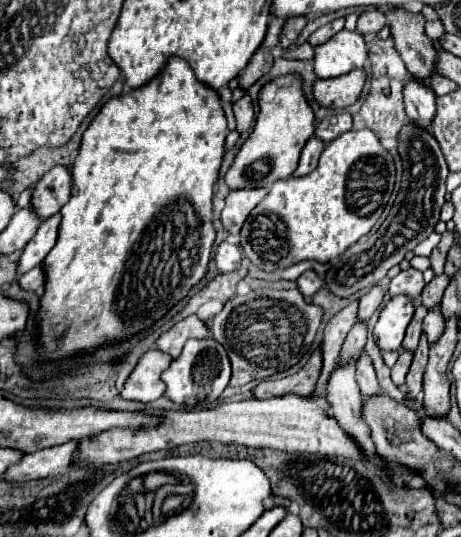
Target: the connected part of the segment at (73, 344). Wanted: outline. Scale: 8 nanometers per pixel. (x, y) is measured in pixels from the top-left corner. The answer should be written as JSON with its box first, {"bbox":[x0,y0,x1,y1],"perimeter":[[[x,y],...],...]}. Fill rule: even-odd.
{"bbox":[38,57,228,359],"perimeter":[[[178,57],[168,59],[166,67],[154,79],[150,79],[150,83],[138,89],[132,89],[126,95],[112,97],[102,105],[100,113],[92,119],[92,123],[82,135],[80,153],[72,165],[72,195],[70,195],[70,201],[60,211],[62,223],[58,229],[58,241],[44,259],[46,291],[40,299],[38,317],[40,317],[40,339],[46,343],[46,355],[44,355],[46,359],[84,353],[104,343],[122,341],[150,327],[160,317],[164,317],[164,313],[172,305],[176,305],[182,297],[188,295],[192,285],[200,283],[212,255],[212,243],[216,239],[216,231],[212,225],[212,189],[218,179],[226,135],[228,135],[228,123],[226,123],[224,109],[220,105],[218,91],[214,91],[212,87],[206,87],[204,83],[198,83],[192,67]]]}

